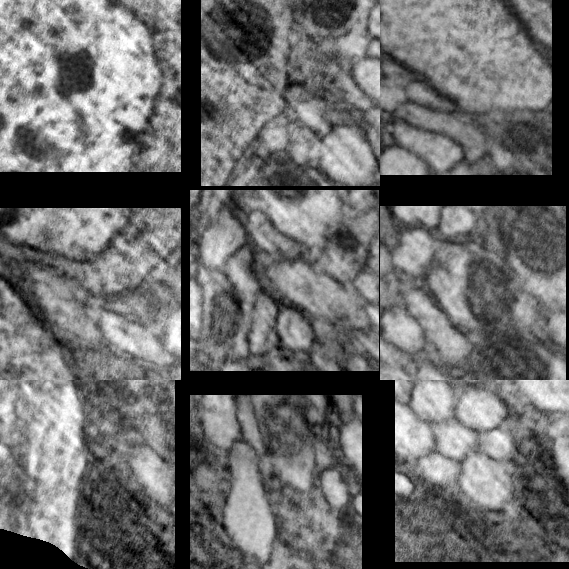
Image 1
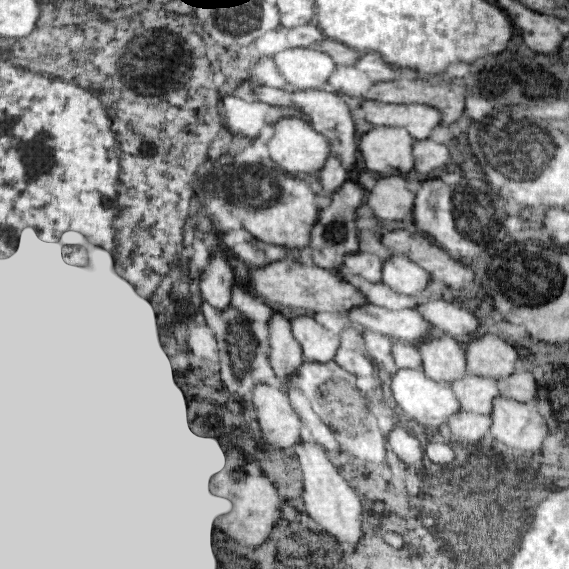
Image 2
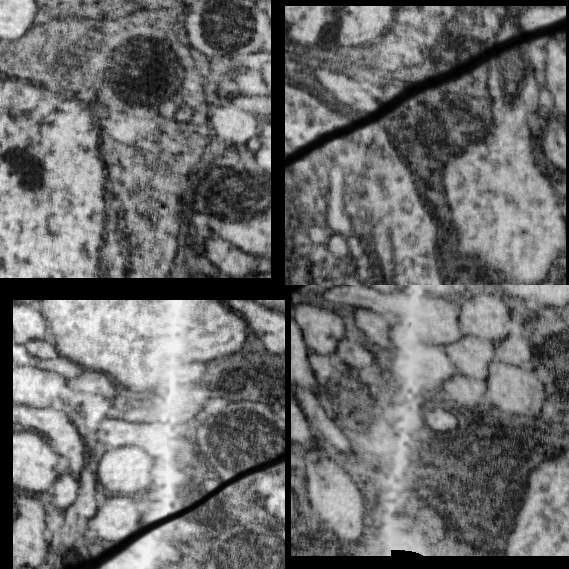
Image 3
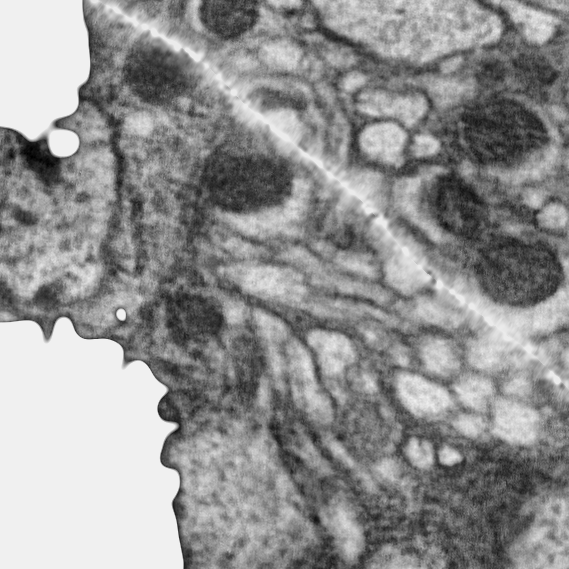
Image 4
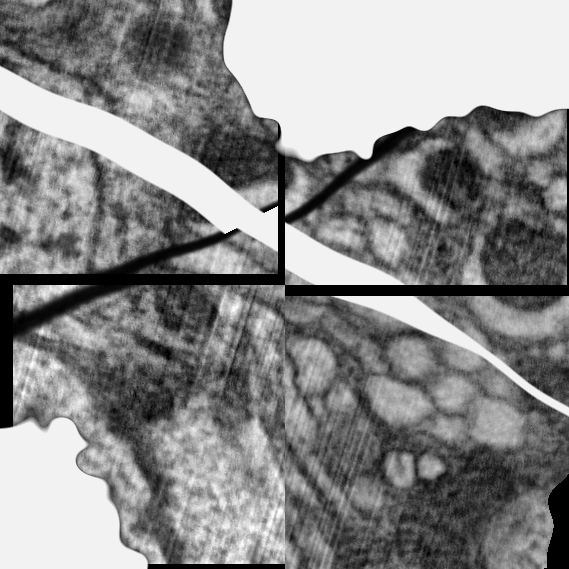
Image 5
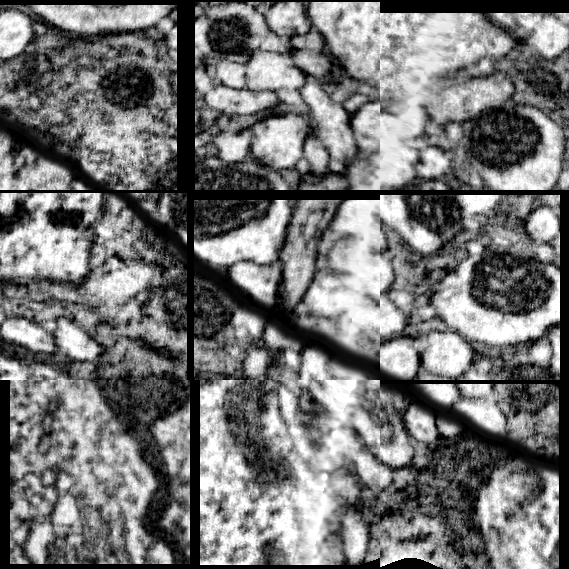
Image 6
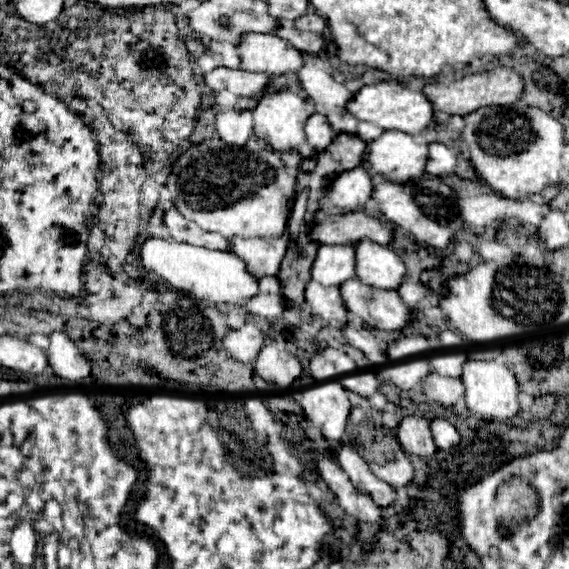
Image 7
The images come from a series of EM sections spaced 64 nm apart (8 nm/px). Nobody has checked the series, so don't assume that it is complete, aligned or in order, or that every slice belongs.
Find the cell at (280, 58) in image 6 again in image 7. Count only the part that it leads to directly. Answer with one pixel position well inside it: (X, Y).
(259, 53)

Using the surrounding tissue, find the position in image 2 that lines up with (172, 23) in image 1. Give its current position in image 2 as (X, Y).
(115, 81)

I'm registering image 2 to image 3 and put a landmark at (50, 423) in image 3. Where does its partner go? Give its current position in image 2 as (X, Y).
(315, 100)

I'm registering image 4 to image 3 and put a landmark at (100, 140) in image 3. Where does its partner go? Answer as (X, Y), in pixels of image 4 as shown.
(118, 135)

